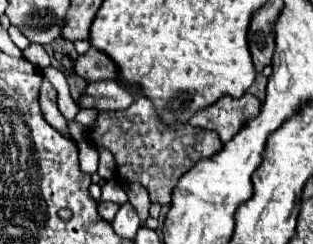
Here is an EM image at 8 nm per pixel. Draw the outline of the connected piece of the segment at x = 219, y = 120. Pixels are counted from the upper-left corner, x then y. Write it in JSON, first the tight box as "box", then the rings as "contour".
{"box":[188,93,260,143],"contour":[[[244,93],[240,99],[224,95],[206,109],[196,111],[196,115],[192,115],[192,121],[188,123],[200,129],[214,129],[220,135],[222,143],[226,143],[240,131],[242,123],[246,123],[246,119],[252,119],[258,111],[260,101],[250,93]]]}

